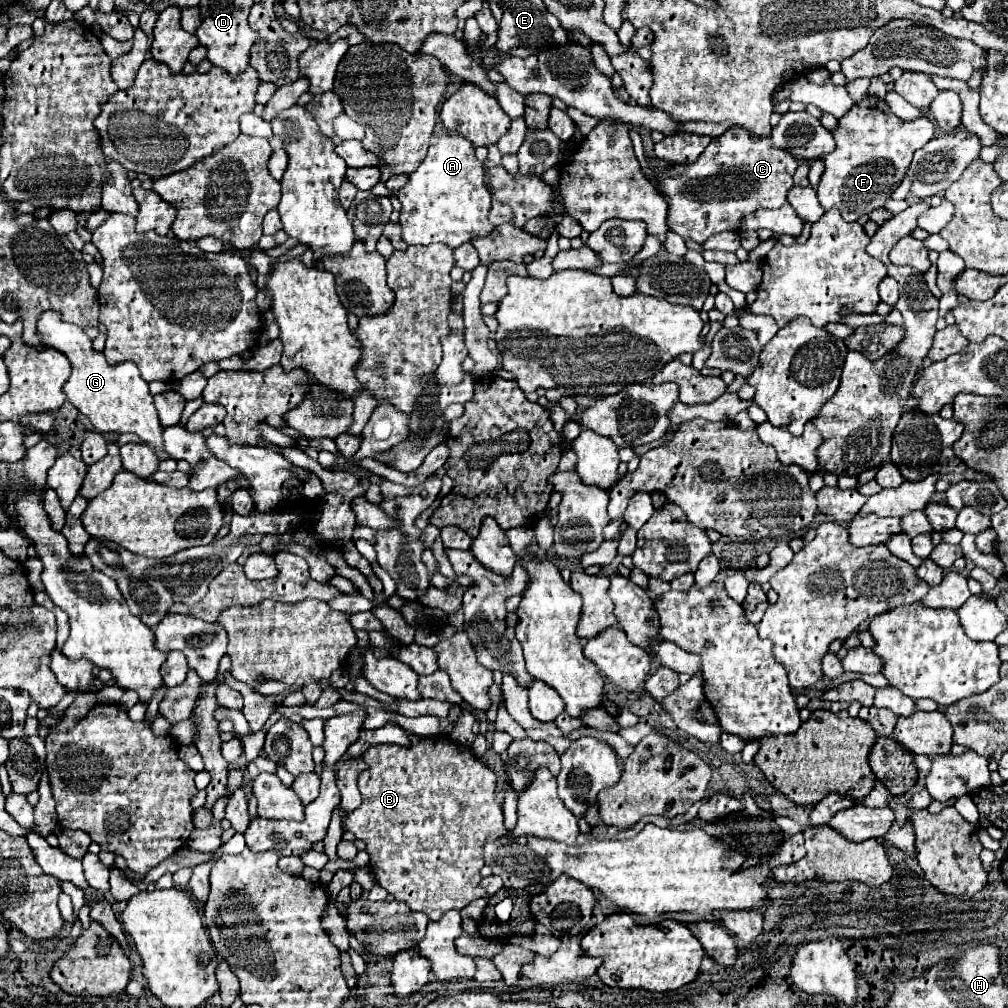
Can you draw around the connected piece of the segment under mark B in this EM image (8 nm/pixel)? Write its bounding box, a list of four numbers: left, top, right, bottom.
[342,731,508,921]

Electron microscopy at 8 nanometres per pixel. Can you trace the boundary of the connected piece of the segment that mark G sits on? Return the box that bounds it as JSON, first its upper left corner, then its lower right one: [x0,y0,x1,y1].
[36,311,162,449]

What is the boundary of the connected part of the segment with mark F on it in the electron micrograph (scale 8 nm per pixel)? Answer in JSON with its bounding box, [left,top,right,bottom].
[816,97,934,221]

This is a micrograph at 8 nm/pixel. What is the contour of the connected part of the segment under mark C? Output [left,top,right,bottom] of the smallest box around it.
[658,127,798,243]

